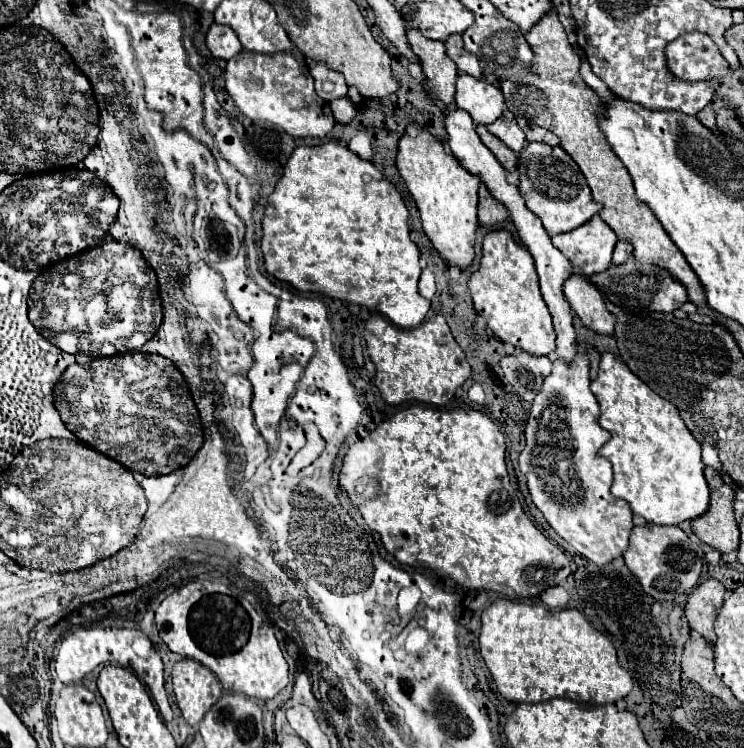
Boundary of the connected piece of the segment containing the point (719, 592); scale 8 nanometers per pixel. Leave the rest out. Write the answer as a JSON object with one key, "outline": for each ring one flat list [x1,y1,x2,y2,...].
{"outline":[[711,578,693,590,685,606,685,616,689,620,691,630,699,632,711,644,715,642,713,622,719,614,719,606,723,606,723,594,725,594,723,584]]}

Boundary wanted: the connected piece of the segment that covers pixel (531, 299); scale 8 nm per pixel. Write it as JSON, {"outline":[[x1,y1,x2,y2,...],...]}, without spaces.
{"outline":[[495,230,485,236,481,266,469,278,469,290,475,312,487,320,487,326,501,342,509,342,531,356,555,352,555,330,539,290,533,258,525,246,513,240,511,232]]}

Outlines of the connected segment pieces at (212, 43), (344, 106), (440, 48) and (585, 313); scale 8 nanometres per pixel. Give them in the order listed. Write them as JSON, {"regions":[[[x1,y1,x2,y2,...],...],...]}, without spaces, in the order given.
{"regions":[[[213,24,209,28,207,48,215,58,223,58,223,60,231,60,243,50,237,34,229,26,221,26,221,24]],[[337,98,337,100,333,100,331,102,331,110,333,110,333,116,335,116,335,120,339,122,339,124,351,124,353,122,353,118,355,118,355,114,357,114,357,110,355,110,355,106,351,104,351,100,349,98]],[[417,28,407,30,407,40,419,58,423,68,423,84,429,90,431,100,451,106,457,82,457,66,447,58,445,44,425,38]],[[573,272,567,278,563,284,563,296,587,328,599,334,613,334,615,316,607,310,597,286,591,284,581,272]]]}

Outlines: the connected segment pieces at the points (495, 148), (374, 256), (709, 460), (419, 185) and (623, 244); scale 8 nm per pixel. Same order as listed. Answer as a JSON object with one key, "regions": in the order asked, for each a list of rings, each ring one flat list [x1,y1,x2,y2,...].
{"regions":[[[477,126,477,134,479,134,481,142,483,142,483,144,493,152,493,156,499,160,499,164,501,164,505,170,513,172,515,166,517,166,515,154,513,154,497,136,493,136,493,134,487,130,487,126]],[[345,144,297,146,281,180,267,198,261,240,265,270,301,292,319,292,359,304,383,314,401,328,415,328,425,320,431,304,417,292,421,274,419,248,409,238,407,216,407,206,397,188,369,160,359,158]],[[701,442,701,458,703,458,703,462,707,464,707,466,715,466,717,468,717,472,723,472,721,470,721,464,719,464,719,458,717,458,717,452,715,452,715,448,709,444,709,442]],[[411,124,403,138,399,140,397,170,405,180,417,210,421,214,423,232,431,240,431,246,437,250,441,260,447,266,457,266,465,270,473,264,475,258,475,232,479,228,477,220,477,188,479,178,469,174,449,148,433,138,429,132]],[[619,240,617,246,615,246,615,252,613,252,613,264,621,264,621,262,629,260,631,256,633,256,631,242,627,242,627,240]]]}

